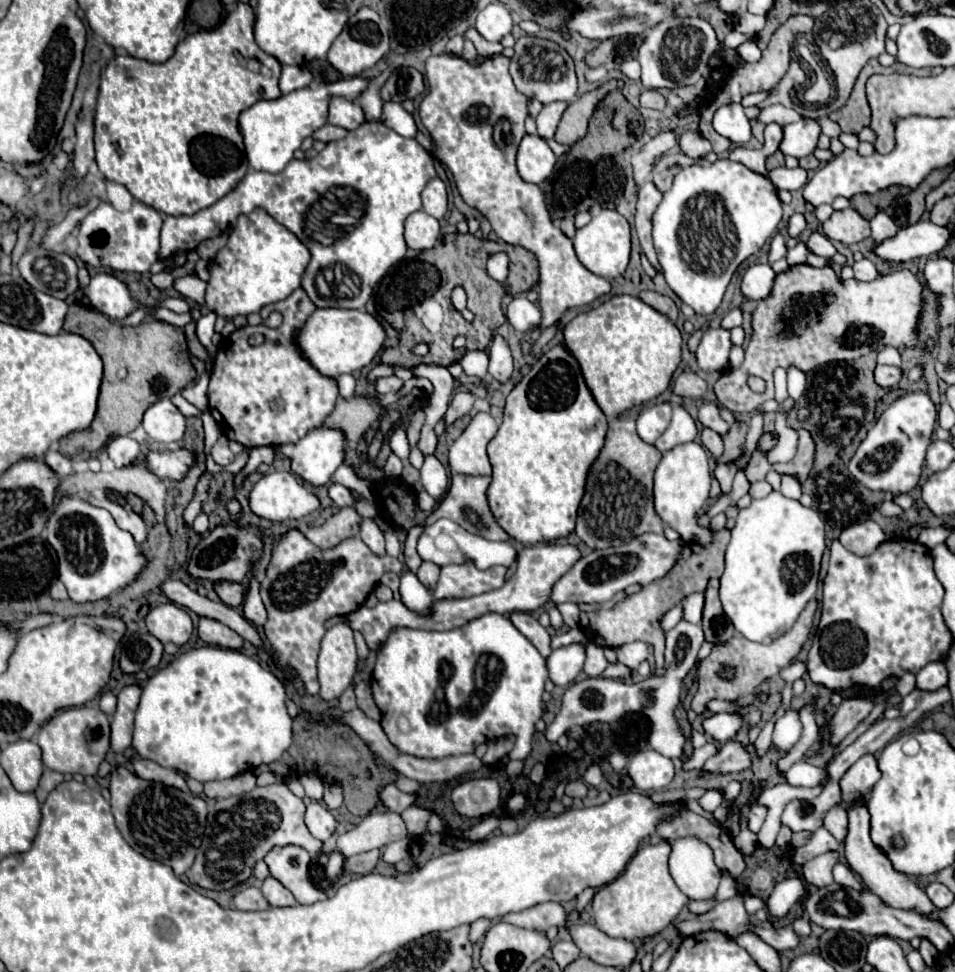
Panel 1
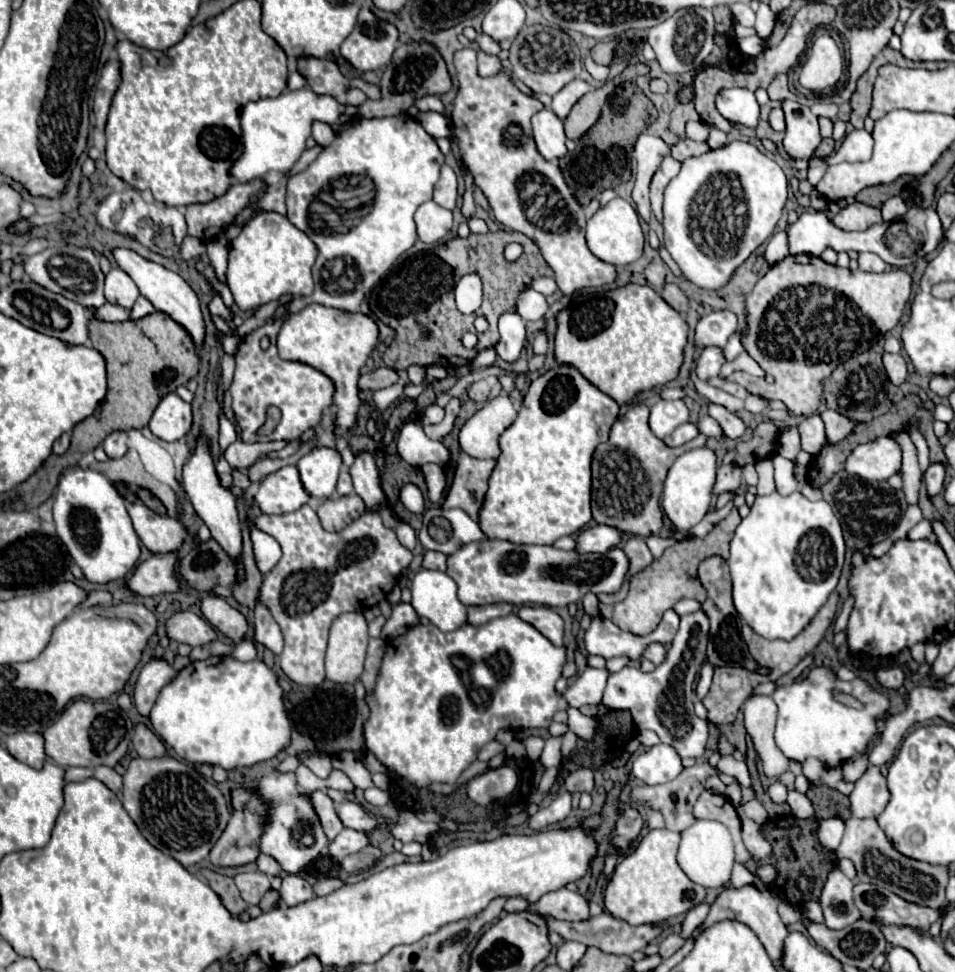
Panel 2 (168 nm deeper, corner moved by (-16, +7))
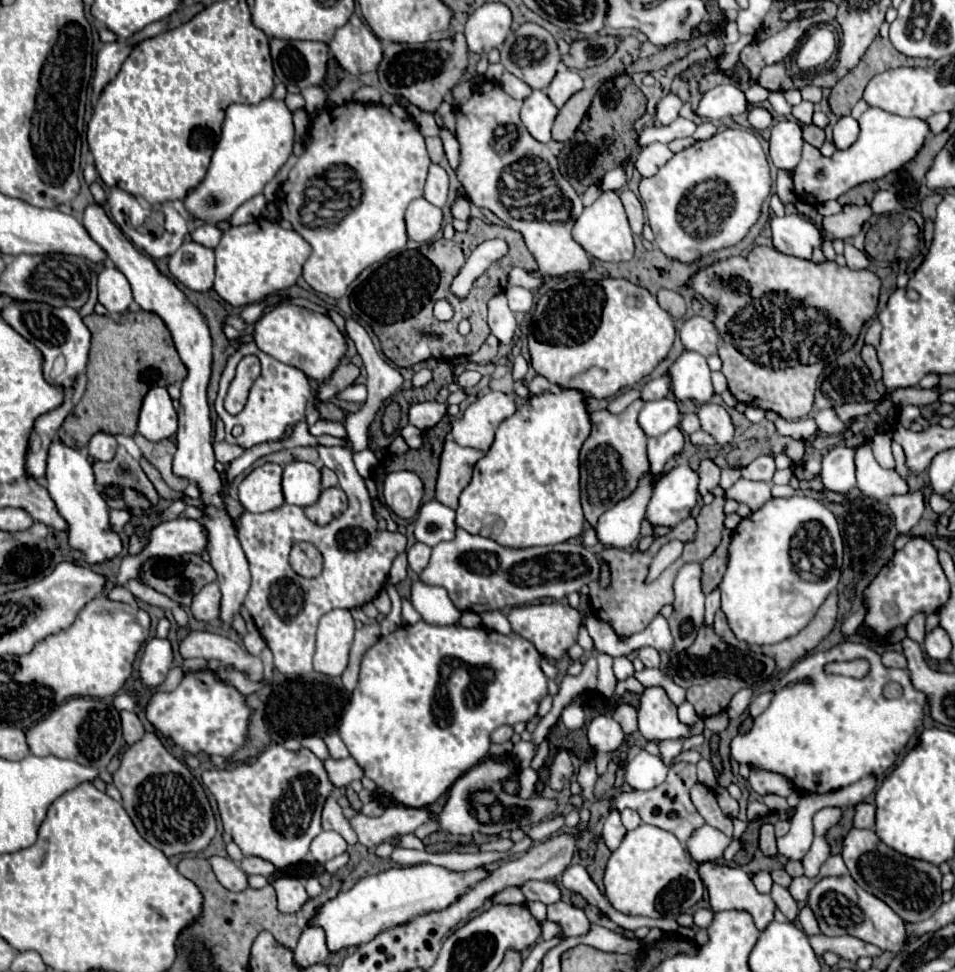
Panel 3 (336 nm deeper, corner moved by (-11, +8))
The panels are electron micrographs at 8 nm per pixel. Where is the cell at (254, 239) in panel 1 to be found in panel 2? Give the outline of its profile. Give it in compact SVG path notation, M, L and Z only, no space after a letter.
M264 212L252 218L240 236L230 242L226 284L240 310L256 310L258 306L278 300L282 294L310 296L314 290L312 264L316 262L314 242L290 224L278 212Z

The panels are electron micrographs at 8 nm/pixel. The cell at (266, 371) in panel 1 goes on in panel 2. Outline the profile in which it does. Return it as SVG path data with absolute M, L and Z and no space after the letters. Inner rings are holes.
M286 306L278 308L274 318L276 318L274 324L264 324L256 332L242 338L238 352L236 352L236 370L234 370L230 394L232 394L232 410L240 428L240 440L244 442L262 440L260 436L256 436L256 430L264 424L268 406L278 406L282 410L282 418L276 430L270 436L266 436L266 440L296 440L306 430L314 428L320 422L322 412L330 408L332 404L334 384L328 376L324 376L322 372L306 364L280 360L278 350L276 350L276 334L286 318ZM262 336L270 338L268 350L260 348Z

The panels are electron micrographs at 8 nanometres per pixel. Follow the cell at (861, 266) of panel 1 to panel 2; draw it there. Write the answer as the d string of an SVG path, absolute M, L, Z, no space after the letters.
M868 252L858 254L858 266L864 272L884 272L886 270L886 264L876 254L868 254Z

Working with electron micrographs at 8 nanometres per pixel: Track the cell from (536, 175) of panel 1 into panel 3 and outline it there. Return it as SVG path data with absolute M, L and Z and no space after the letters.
M533 91L531 97L523 101L521 121L527 127L527 131L533 135L533 139L549 143L555 117L557 117L557 107L543 91Z

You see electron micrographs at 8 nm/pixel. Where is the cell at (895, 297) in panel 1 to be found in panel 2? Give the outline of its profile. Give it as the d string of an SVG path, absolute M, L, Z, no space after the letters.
M810 254L786 256L778 264L768 266L766 274L748 292L744 304L748 326L742 332L742 346L760 364L760 368L766 370L766 374L774 376L774 384L768 384L766 380L754 378L746 372L734 372L728 380L744 386L750 394L784 402L794 416L812 416L820 406L824 378L832 374L838 362L846 362L848 358L868 350L882 334L892 330L902 318L910 294L910 274L900 268L882 274L870 274L862 270L852 272L848 268L832 266Z

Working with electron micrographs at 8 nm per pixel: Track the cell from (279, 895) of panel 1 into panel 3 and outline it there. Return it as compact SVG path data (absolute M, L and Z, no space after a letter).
M281 876L273 881L273 887L279 901L279 911L295 913L309 899L305 889L304 877Z

